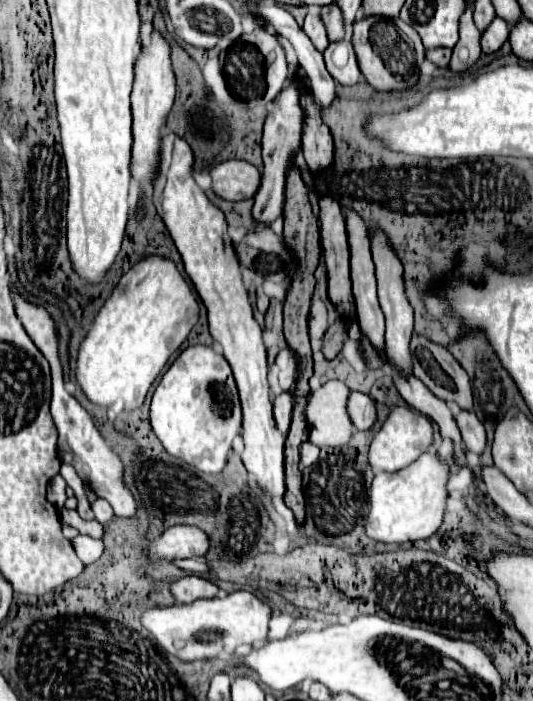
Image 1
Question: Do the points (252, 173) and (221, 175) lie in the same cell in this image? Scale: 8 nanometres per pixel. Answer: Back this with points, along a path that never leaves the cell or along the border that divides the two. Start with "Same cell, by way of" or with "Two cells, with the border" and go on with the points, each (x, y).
Same cell, by way of (236, 174)

